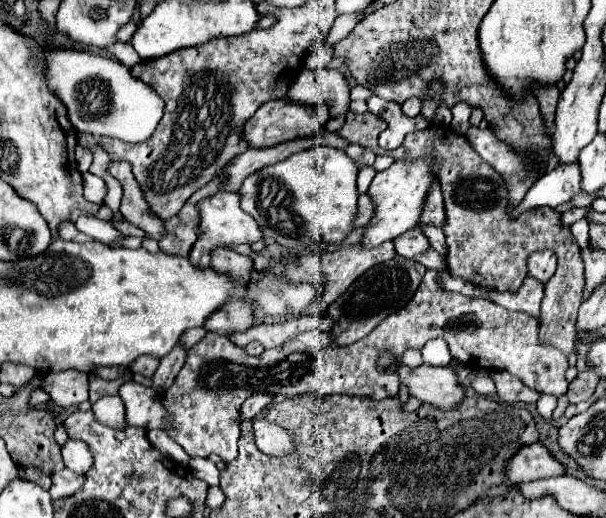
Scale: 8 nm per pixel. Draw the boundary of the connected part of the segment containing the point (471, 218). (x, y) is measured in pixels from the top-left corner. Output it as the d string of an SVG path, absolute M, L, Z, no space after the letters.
M348 110L346 124L338 130L338 134L354 144L372 150L374 154L388 154L392 158L418 158L430 154L442 160L442 164L438 166L438 178L446 204L444 234L448 244L446 266L450 276L462 278L474 286L488 290L518 292L524 274L528 272L526 260L532 252L548 248L558 256L558 270L546 282L544 290L538 338L544 346L554 346L566 356L572 354L574 324L584 294L584 264L580 246L570 232L570 226L562 224L562 214L550 206L540 206L522 212L518 218L512 218L512 212L508 210L508 188L504 186L504 178L500 178L500 174L496 174L496 170L492 170L492 166L488 166L488 162L484 162L472 150L472 146L468 146L466 136L456 134L446 124L430 124L426 130L414 130L406 134L402 146L392 152L378 146L378 134L384 128L386 122L372 112L356 114Z

